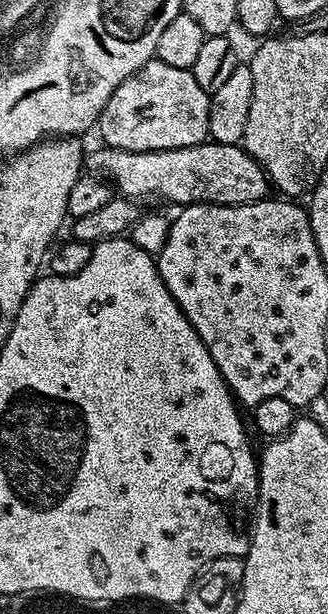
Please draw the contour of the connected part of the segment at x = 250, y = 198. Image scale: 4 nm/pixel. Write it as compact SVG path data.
M205 141L165 151L123 151L106 146L101 146L99 150L87 156L87 170L107 181L126 199L145 201L160 198L175 205L246 205L267 199L270 195L268 175L262 165L258 165L256 158L243 146L234 143L222 145Z

